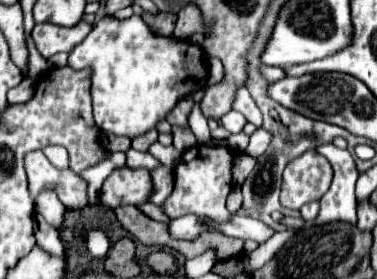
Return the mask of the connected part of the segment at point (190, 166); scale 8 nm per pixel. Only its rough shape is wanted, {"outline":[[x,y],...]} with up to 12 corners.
{"outline":[[190,147],[174,169],[168,217],[224,223],[232,189],[224,147]]}

